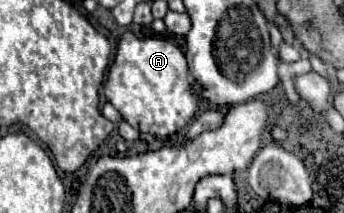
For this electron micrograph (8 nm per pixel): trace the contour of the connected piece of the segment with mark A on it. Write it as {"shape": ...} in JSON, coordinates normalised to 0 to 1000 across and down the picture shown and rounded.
{"shape":[[[363,146],[340,202],[334,286],[317,315],[299,437],[381,596],[462,653],[520,624],[573,521],[573,446],[549,399],[538,258],[515,211],[471,169],[398,183],[381,146]]]}

